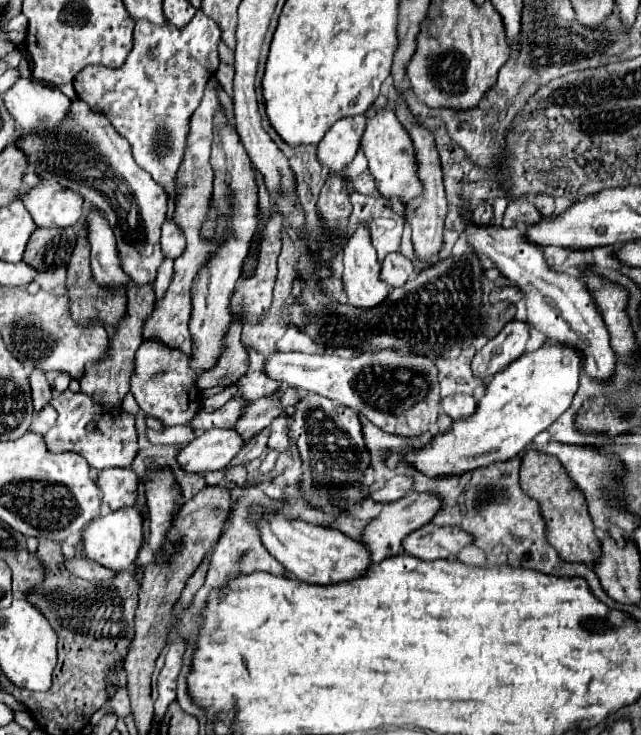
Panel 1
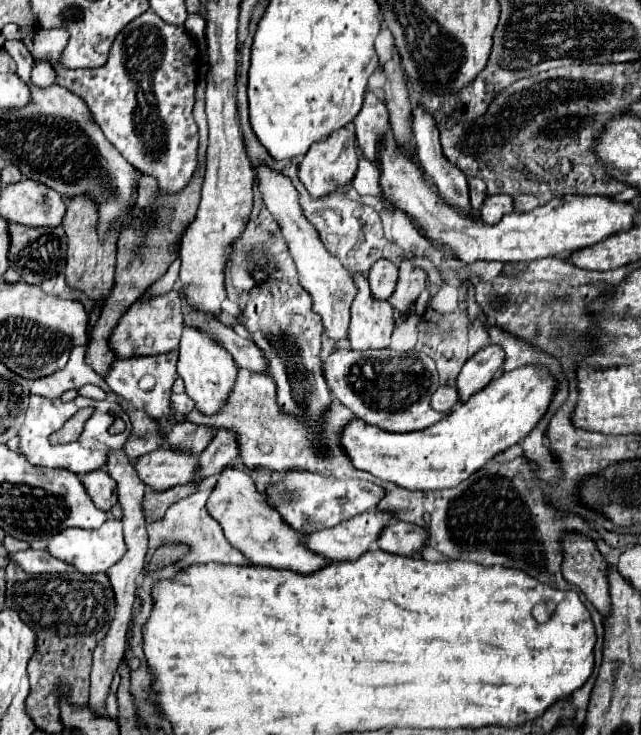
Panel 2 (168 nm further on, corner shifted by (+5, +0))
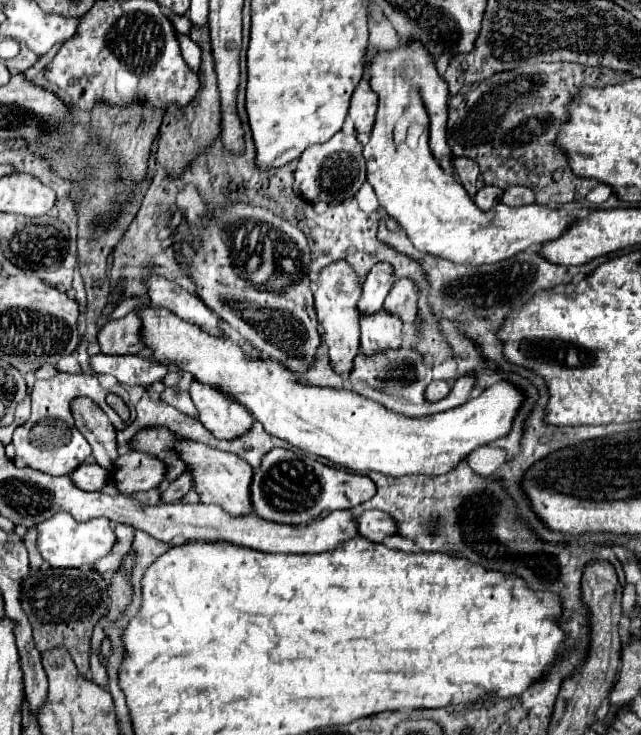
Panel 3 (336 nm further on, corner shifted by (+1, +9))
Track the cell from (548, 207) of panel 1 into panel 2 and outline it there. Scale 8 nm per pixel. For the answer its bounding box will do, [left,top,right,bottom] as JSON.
[513,195,539,211]

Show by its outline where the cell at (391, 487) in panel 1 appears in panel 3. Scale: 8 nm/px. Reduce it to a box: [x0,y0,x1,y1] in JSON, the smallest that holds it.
[251,448,375,524]

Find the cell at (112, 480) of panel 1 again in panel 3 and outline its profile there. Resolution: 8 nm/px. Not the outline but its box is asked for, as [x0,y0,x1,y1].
[71,462,109,492]

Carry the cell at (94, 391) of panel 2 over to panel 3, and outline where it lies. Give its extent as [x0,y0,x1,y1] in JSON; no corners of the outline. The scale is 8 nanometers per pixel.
[57,356,83,374]

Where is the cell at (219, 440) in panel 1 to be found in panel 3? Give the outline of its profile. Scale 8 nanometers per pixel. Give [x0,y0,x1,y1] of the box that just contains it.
[113,454,165,494]

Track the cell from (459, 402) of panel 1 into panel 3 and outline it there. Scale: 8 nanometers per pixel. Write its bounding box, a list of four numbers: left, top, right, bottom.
[425,380,451,402]

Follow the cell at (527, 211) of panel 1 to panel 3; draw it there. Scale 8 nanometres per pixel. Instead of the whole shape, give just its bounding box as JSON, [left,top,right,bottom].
[475,186,503,210]

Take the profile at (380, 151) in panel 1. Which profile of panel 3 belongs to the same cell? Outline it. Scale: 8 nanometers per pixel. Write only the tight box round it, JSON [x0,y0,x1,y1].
[349,78,379,134]

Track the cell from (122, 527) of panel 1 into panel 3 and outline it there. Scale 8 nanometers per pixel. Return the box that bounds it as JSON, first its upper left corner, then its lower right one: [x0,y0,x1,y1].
[37,514,117,568]

